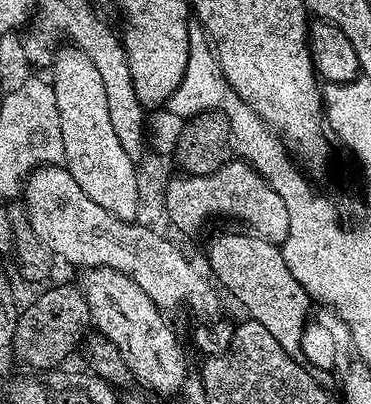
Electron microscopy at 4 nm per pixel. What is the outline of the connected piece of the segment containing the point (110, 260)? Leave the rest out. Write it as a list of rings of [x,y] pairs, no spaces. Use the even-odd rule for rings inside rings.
[[[44,165],[26,178],[24,204],[32,231],[57,260],[59,257],[70,265],[82,265],[83,270],[112,267],[140,283],[144,295],[163,311],[187,305],[194,313],[210,313],[217,307],[218,297],[210,290],[211,282],[198,274],[197,267],[168,238],[146,225],[121,221],[104,211],[100,203],[92,203],[62,165]]]

